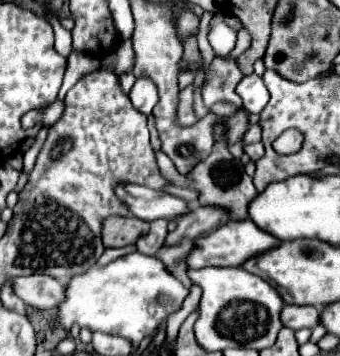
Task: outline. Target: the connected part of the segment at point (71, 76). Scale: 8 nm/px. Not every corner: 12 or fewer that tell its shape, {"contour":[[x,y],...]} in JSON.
{"contour":[[73,51],[57,99],[63,99],[81,75],[97,71],[99,59]]}

